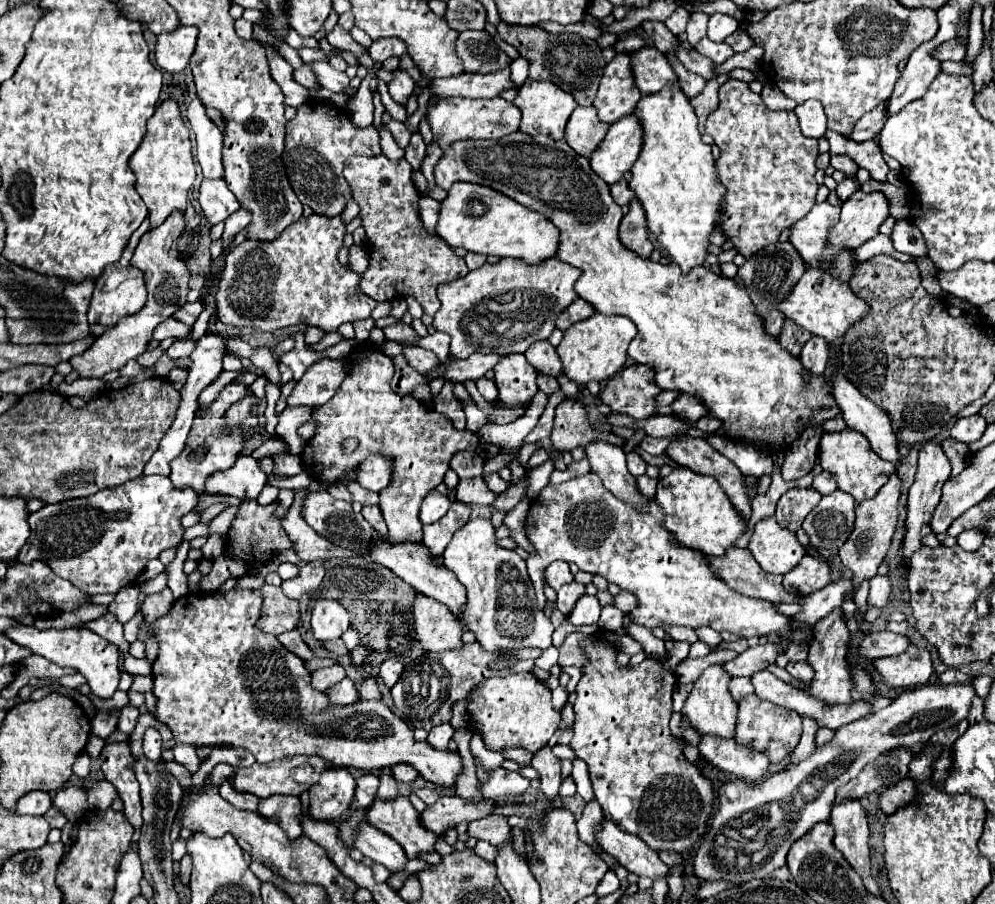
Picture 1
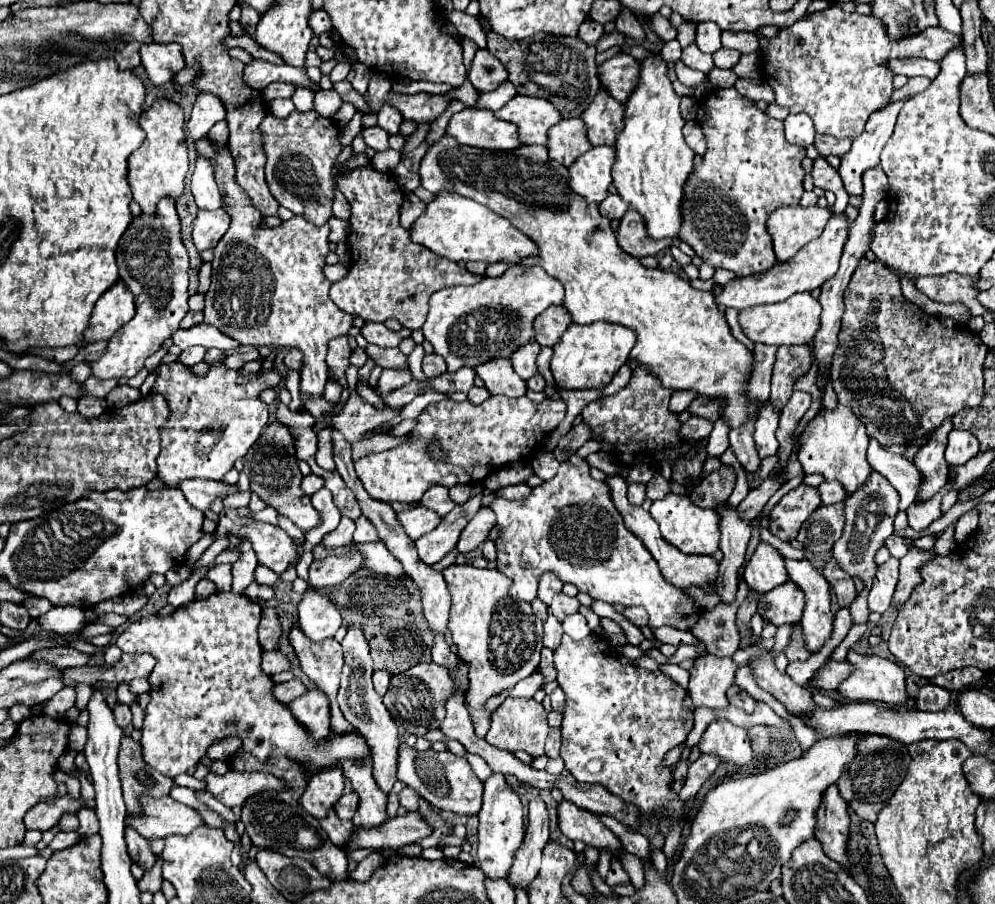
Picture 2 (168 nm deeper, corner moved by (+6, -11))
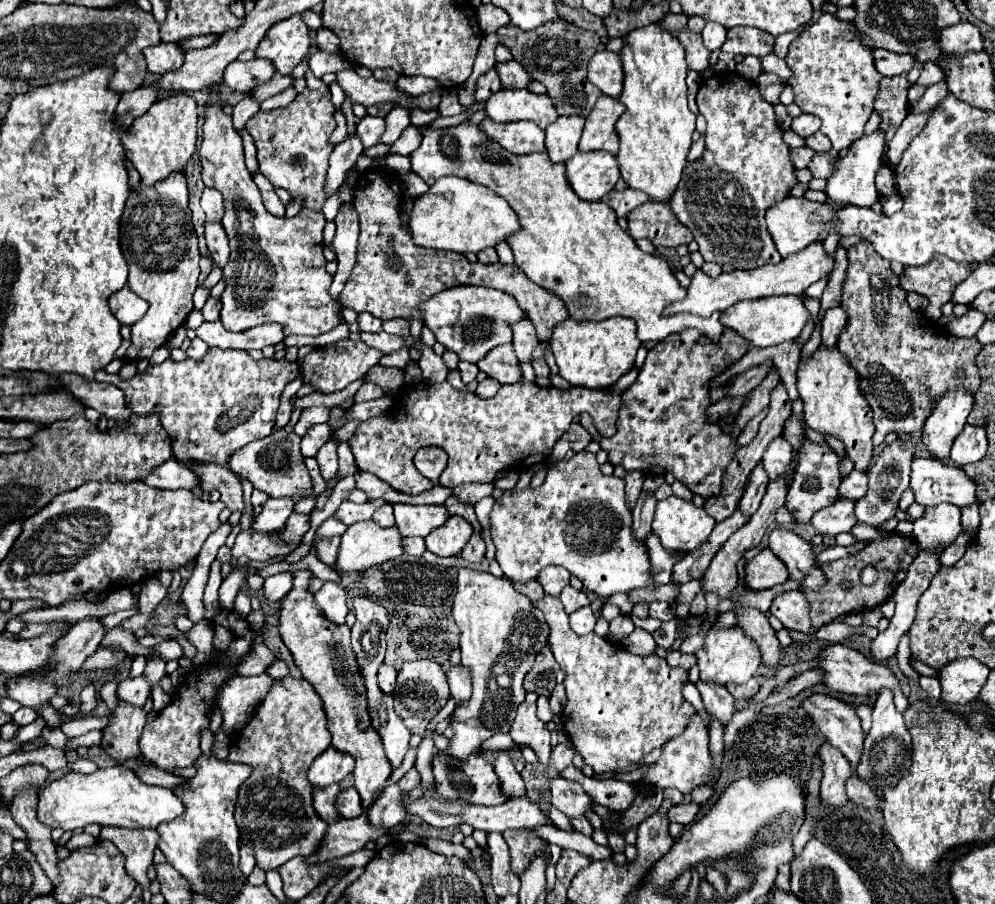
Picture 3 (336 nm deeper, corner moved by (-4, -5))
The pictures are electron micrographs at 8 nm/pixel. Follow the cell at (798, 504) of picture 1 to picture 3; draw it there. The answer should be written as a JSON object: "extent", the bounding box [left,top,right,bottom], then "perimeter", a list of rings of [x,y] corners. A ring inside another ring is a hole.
{"extent":[785,440,841,524],"perimeter":[[[803,440],[803,452],[799,452],[799,460],[795,464],[793,472],[793,484],[787,492],[785,506],[793,512],[799,524],[807,524],[811,516],[825,508],[827,504],[833,504],[839,498],[839,484],[841,484],[841,472],[839,472],[839,456],[831,450],[829,444],[817,444],[811,440]]]}

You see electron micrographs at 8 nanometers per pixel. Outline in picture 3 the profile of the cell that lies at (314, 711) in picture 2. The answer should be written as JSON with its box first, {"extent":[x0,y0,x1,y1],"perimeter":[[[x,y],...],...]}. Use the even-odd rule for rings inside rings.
{"extent":[229,678,331,872],"perimeter":[[[279,678],[271,686],[271,692],[267,692],[263,704],[255,710],[255,716],[243,726],[231,740],[229,748],[229,762],[241,762],[251,766],[251,776],[241,784],[237,794],[237,806],[235,806],[235,822],[241,832],[239,842],[253,846],[255,864],[263,868],[263,872],[277,870],[281,864],[295,856],[309,856],[313,854],[321,838],[327,830],[327,824],[315,816],[313,810],[313,796],[311,796],[311,784],[307,780],[307,770],[311,762],[331,746],[331,734],[327,732],[327,718],[323,712],[323,702],[317,696],[317,692],[299,678]]]}

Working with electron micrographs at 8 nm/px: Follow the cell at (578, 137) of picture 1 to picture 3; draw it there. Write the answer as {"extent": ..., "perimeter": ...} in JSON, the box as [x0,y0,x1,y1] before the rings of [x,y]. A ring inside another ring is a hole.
{"extent":[545,116,583,162],"perimeter":[[[559,116],[545,128],[545,148],[553,162],[565,162],[577,154],[583,122],[581,116]]]}

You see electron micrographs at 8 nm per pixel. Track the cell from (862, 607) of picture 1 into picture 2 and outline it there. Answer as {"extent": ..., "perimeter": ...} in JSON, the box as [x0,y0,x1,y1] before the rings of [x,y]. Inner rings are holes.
{"extent":[839,650,907,706],"perimeter":[[[849,650],[847,660],[855,666],[855,672],[839,684],[839,692],[855,702],[885,702],[889,706],[899,706],[907,702],[907,686],[905,686],[905,670],[903,666],[881,658],[881,656],[865,656],[857,654],[855,650]]]}

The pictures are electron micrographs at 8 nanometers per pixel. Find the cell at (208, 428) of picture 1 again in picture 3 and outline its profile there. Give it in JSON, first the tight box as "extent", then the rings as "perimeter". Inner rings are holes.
{"extent":[95,348,299,466],"perimeter":[[[209,348],[207,354],[201,360],[185,358],[183,362],[173,362],[167,358],[163,364],[149,364],[147,370],[137,372],[129,380],[121,380],[119,374],[109,374],[101,370],[95,374],[99,382],[111,382],[125,394],[125,404],[139,416],[147,415],[150,410],[159,413],[159,422],[163,430],[171,438],[173,456],[177,462],[189,466],[191,462],[219,462],[221,466],[227,466],[227,458],[243,448],[245,444],[265,438],[273,432],[275,414],[279,408],[279,398],[283,388],[293,382],[299,376],[297,362],[289,360],[275,360],[275,358],[263,358],[253,360],[247,352],[239,352],[233,348]]]}

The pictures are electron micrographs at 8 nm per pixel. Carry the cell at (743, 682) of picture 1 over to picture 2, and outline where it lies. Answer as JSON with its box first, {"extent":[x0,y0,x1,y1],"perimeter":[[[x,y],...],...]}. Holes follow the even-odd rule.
{"extent":[727,686,755,714],"perimeter":[[[731,686],[729,690],[727,690],[727,698],[729,698],[729,702],[733,704],[733,706],[737,706],[737,708],[743,708],[747,714],[753,714],[753,710],[755,710],[755,700],[753,700],[753,696],[749,696],[745,690],[741,690],[739,686]]]}

